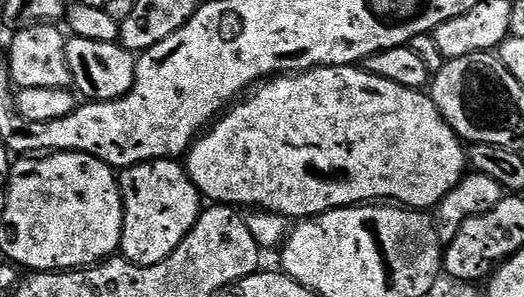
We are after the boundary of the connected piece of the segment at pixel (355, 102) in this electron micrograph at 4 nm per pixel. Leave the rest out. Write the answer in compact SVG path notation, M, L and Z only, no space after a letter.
M357 65L318 66L315 70L283 74L263 81L249 97L231 105L195 141L185 155L184 165L191 180L196 184L198 193L202 195L203 199L209 200L211 203L235 208L254 206L250 208L257 208L262 212L277 212L287 220L302 220L307 216L326 214L329 210L339 210L341 206L374 204L379 200L389 200L391 203L401 204L407 208L423 212L429 211L431 208L437 207L438 203L444 200L444 196L448 196L448 192L452 192L452 188L456 188L456 184L460 184L460 180L466 177L468 173L468 150L463 139L459 138L452 127L446 123L444 116L436 108L436 104L429 93L412 88L400 88L400 84L370 74L366 69L359 68Z

